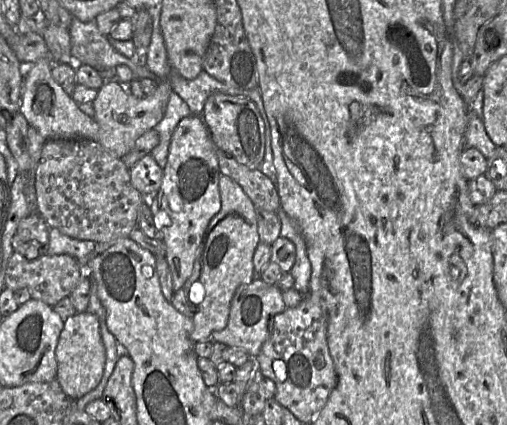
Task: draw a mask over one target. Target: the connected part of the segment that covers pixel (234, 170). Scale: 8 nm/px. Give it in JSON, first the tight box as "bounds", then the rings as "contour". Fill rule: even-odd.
{"bounds":[217,149,280,212],"contour":[[[217,149],[218,165],[222,175],[236,181],[253,202],[256,211],[277,212],[280,199],[273,181],[259,169],[250,169]]]}

